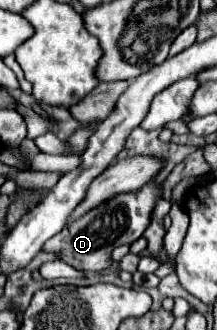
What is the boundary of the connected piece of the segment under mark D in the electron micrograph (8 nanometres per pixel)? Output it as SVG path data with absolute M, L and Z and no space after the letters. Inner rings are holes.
M148 185L136 193L122 193L118 197L112 197L110 201L98 205L78 221L70 223L70 227L62 229L56 237L46 241L42 251L58 253L68 265L76 269L84 271L106 269L110 263L110 251L114 247L134 243L138 237L142 237L144 229L150 223L150 213L158 197L160 197L160 185Z

